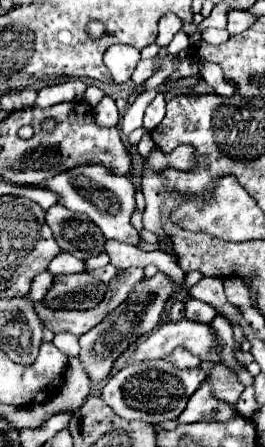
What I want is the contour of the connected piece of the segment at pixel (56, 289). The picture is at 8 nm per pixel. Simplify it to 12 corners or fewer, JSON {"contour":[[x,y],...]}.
{"contour":[[88,271],[56,275],[48,309],[92,309],[106,287]]}

